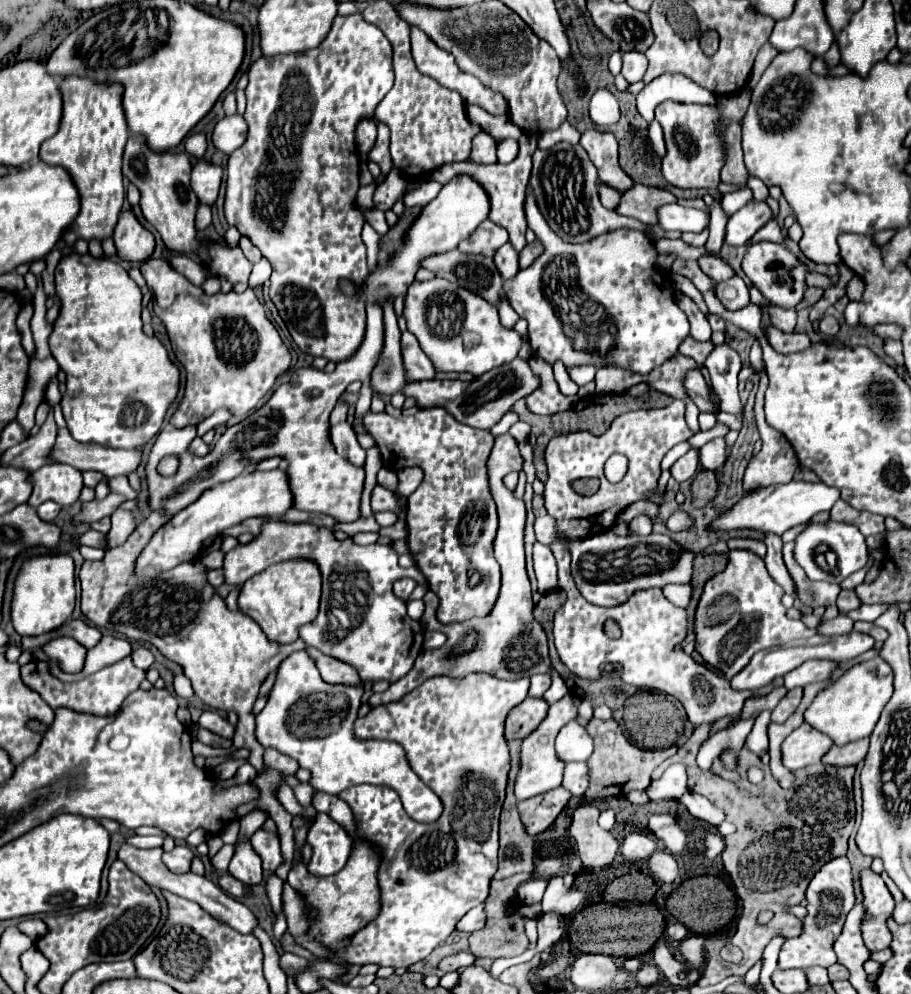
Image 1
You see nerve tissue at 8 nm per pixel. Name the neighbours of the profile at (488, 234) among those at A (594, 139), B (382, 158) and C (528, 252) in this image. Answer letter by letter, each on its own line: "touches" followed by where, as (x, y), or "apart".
A: apart
B: apart
C: apart

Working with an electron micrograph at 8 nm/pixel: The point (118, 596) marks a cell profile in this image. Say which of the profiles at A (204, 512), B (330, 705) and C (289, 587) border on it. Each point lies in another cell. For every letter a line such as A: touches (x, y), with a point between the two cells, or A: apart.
A: touches (144, 548)
B: touches (256, 736)
C: touches (263, 631)

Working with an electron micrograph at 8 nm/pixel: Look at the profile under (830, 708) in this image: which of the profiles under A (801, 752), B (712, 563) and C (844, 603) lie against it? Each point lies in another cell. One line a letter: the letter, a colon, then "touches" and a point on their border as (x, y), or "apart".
A: touches (820, 731)
B: apart
C: apart

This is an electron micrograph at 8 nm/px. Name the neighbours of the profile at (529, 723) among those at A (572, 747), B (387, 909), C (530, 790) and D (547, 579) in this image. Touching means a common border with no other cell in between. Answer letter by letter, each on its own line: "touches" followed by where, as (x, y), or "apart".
A: apart
B: touches (508, 714)
C: touches (538, 724)
D: apart

